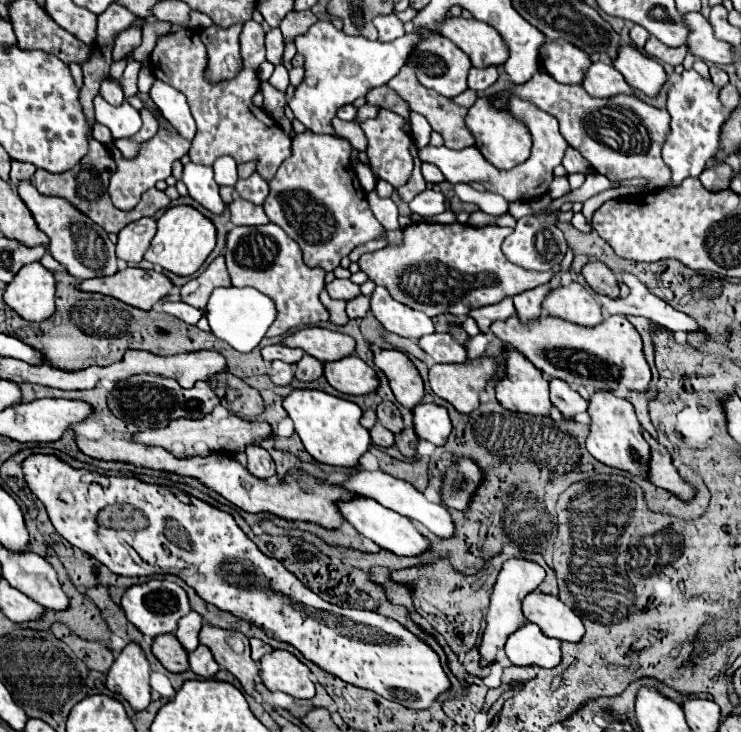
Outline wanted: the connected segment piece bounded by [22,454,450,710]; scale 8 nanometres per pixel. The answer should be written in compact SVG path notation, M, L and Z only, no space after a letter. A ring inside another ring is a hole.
M30 454L22 462L22 472L30 492L46 506L46 512L56 532L62 538L66 538L72 546L104 562L114 574L120 576L176 574L188 586L192 586L206 602L218 606L220 610L232 612L238 618L248 620L250 624L262 628L268 636L276 640L284 640L296 646L306 660L312 660L322 670L342 678L348 684L376 690L380 696L392 702L400 702L406 708L426 710L438 700L440 694L450 692L450 680L440 664L440 658L424 640L414 636L408 628L404 628L400 622L392 618L368 610L340 608L322 600L318 594L306 588L290 570L286 570L286 566L280 560L262 554L260 548L240 530L232 514L204 500L192 498L190 494L180 492L176 486L156 486L136 480L134 476L118 478L118 476L104 476L98 472L90 472L84 468L72 468L68 462L64 462L54 454ZM178 494L184 494L184 502L178 498ZM120 504L130 504L136 510L140 510L146 516L148 526L142 530L124 530L124 528L140 528L142 520L128 506L122 506L122 518L120 518Z

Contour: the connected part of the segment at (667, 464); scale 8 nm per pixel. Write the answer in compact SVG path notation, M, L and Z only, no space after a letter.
M642 430L642 434L652 450L652 456L648 462L648 480L658 488L674 492L682 500L690 500L694 496L694 490L680 480L676 468L672 466L672 458L670 458L668 450L664 446L660 446L646 430Z

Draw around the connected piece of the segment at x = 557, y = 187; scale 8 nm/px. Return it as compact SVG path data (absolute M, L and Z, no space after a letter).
M556 176L554 178L554 182L550 184L550 196L552 198L560 198L560 196L564 196L564 194L568 194L570 192L570 186L568 186L568 176Z

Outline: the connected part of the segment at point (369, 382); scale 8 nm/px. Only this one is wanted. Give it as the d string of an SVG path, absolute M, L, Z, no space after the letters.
M346 356L342 360L324 364L324 376L338 392L350 396L370 394L380 388L376 372L358 356Z

